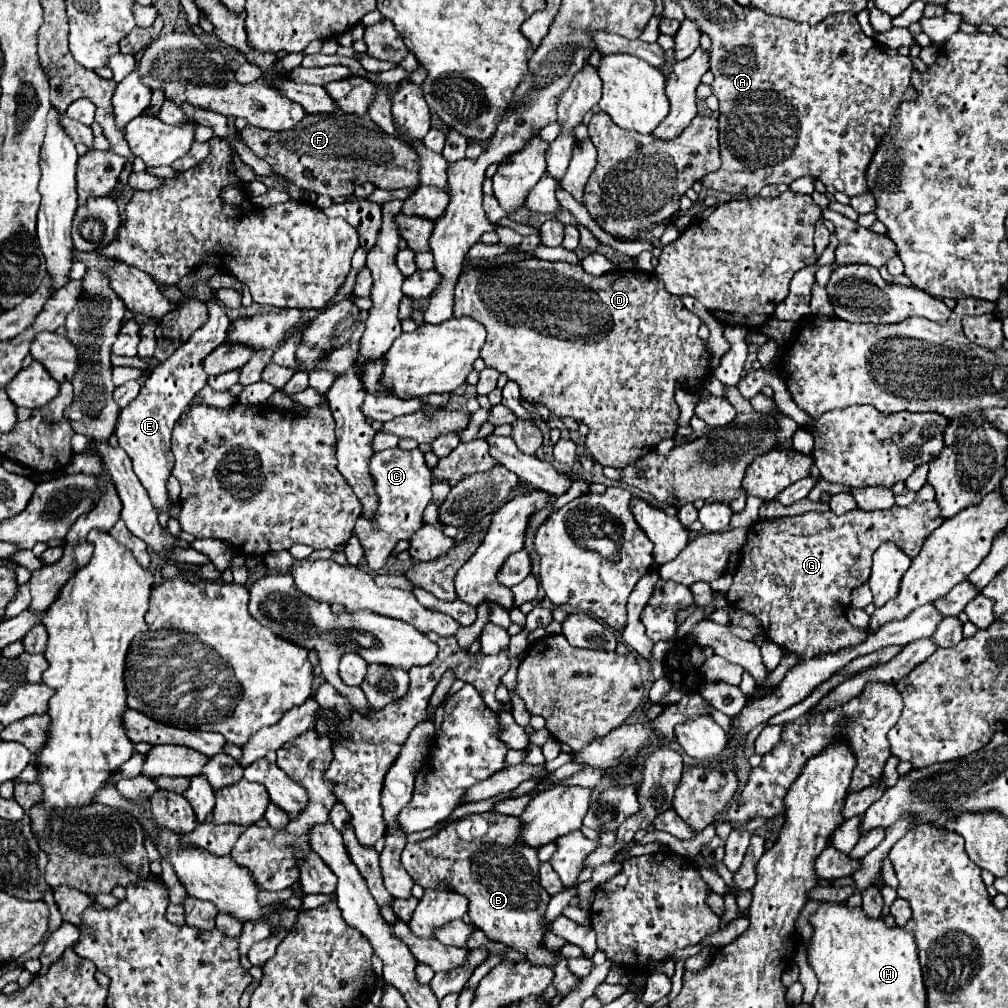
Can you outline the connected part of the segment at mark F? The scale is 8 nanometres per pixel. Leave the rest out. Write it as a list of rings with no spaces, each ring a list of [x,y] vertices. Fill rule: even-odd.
[[[341,111],[305,115],[295,129],[283,133],[247,125],[241,131],[241,139],[257,157],[265,159],[277,175],[331,199],[349,197],[353,187],[365,181],[381,189],[415,189],[419,185],[417,151],[383,133],[367,115],[345,115]]]

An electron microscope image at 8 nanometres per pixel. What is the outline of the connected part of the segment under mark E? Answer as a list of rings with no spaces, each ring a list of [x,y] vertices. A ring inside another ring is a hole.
[[[215,295],[207,299],[209,317],[203,325],[203,329],[197,329],[165,363],[157,365],[147,379],[147,383],[141,387],[141,393],[137,399],[121,409],[115,435],[119,439],[119,445],[125,449],[125,453],[133,461],[133,471],[139,477],[141,485],[145,487],[151,503],[155,505],[157,513],[171,513],[173,501],[167,493],[167,479],[171,475],[171,431],[177,419],[181,417],[183,409],[189,405],[189,401],[195,397],[197,391],[201,391],[207,383],[207,373],[203,371],[203,359],[221,343],[225,343],[229,317],[225,315],[225,307],[215,301]]]

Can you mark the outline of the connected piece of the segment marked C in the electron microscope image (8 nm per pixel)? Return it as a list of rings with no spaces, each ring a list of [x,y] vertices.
[[[399,447],[375,453],[369,469],[375,479],[375,491],[379,495],[379,509],[375,513],[373,523],[359,517],[353,533],[359,537],[365,549],[365,559],[369,563],[369,569],[377,571],[391,555],[399,539],[409,539],[417,529],[423,527],[423,511],[431,501],[431,473],[419,449],[405,451]]]

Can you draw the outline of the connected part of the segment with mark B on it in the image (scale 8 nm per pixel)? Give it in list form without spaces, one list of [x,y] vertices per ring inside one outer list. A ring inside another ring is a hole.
[[[487,811],[481,815],[469,815],[459,821],[449,823],[445,829],[435,833],[433,837],[419,841],[419,843],[407,843],[401,853],[401,863],[411,873],[413,881],[425,889],[437,889],[445,887],[455,893],[461,893],[469,899],[469,917],[477,929],[481,929],[489,939],[499,941],[507,945],[509,949],[519,951],[525,955],[527,961],[533,965],[551,965],[553,967],[553,987],[557,989],[559,997],[567,997],[575,985],[579,985],[579,977],[573,975],[567,967],[565,957],[557,955],[555,951],[547,949],[543,943],[543,935],[549,931],[545,923],[545,911],[551,901],[551,895],[539,885],[539,849],[531,849],[531,845],[523,845],[519,841],[519,817],[501,815],[495,811]]]

